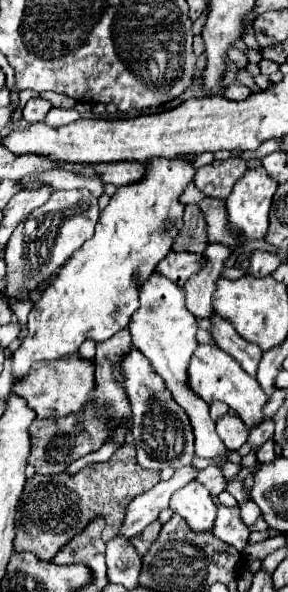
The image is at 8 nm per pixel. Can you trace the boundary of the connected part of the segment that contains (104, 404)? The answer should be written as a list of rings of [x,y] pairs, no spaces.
[[[119,331],[113,339],[99,343],[93,363],[95,363],[95,393],[93,399],[89,399],[89,411],[81,411],[81,415],[67,415],[61,419],[35,419],[29,427],[29,437],[33,439],[29,465],[35,467],[41,475],[53,475],[63,473],[73,461],[79,457],[99,451],[105,445],[105,439],[113,435],[113,427],[117,427],[117,419],[125,423],[129,429],[129,399],[125,395],[123,387],[123,375],[121,375],[121,357],[133,349],[129,331]]]

